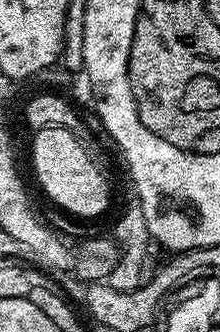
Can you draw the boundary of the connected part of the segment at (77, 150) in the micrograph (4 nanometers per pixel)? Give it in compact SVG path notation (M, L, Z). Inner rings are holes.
M49 127L43 131L33 132L34 138L34 171L38 174L38 183L42 186L42 191L54 203L59 203L66 211L71 211L74 215L98 215L110 203L110 187L106 184L106 175L100 169L96 169L96 165L92 165L92 161L88 161L88 153L84 153L84 149L80 145L80 141L76 141L76 137L72 137L72 133L68 133L59 127Z

